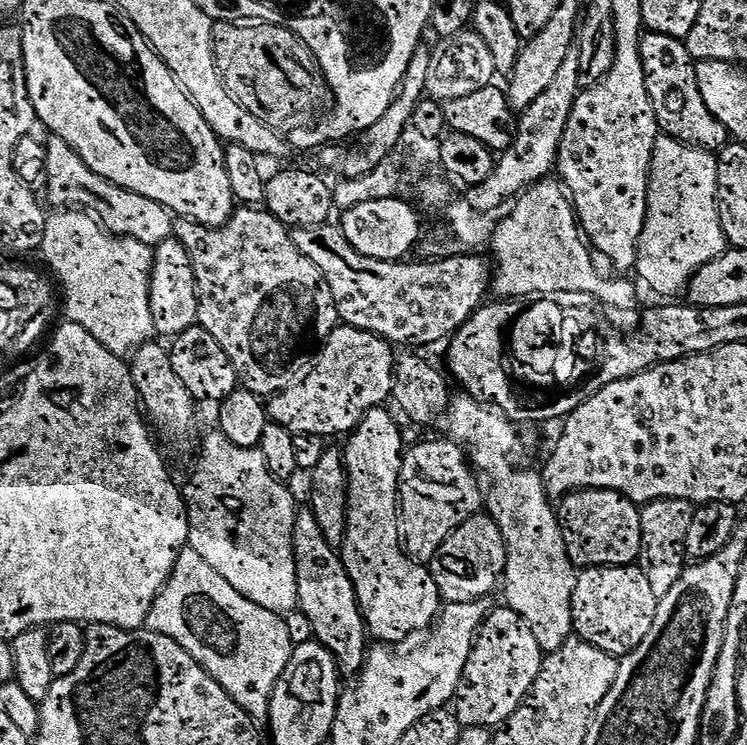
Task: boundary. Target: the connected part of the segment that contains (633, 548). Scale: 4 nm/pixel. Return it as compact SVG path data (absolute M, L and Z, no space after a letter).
M590 488L571 493L559 501L558 515L568 557L577 569L623 568L639 561L642 550L640 508L620 492Z

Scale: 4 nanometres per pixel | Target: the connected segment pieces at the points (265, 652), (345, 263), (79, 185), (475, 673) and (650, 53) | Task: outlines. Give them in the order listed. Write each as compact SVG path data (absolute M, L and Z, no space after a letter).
M185 546L176 553L176 561L172 572L164 583L164 588L157 593L148 610L146 628L149 632L166 634L192 655L214 679L242 706L253 721L260 722L268 715L268 702L272 690L282 670L286 670L286 662L290 658L294 645L290 642L290 633L286 630L284 616L278 612L262 610L250 598L238 594L202 554L198 554L191 546Z
M329 222L322 226L310 226L309 228L294 228L291 229L292 241L294 246L298 246L298 250L306 258L310 258L310 262L314 262L314 266L318 266L318 270L322 270L324 280L330 286L330 294L336 303L337 317L347 327L361 328L367 332L372 332L375 336L382 336L385 340L391 342L393 345L399 344L436 344L439 340L447 341L449 338L455 337L456 333L463 329L464 324L474 315L477 308L485 303L484 291L489 291L490 281L493 279L494 272L486 261L480 257L480 254L465 254L462 256L445 256L443 258L433 259L431 262L420 262L424 264L408 264L409 262L397 262L394 260L379 260L378 258L366 258L362 254L358 254L354 250L354 246L350 246L350 242L344 237L343 232L335 223Z
M54 135L47 137L46 150L46 185L48 196L56 200L61 196L65 205L79 206L87 210L113 236L129 236L149 246L161 244L164 240L173 239L174 216L166 206L146 198L142 194L134 194L117 184L111 184L106 178L94 174L86 162L63 140Z
M493 607L476 636L466 662L466 670L456 687L454 711L464 728L499 729L516 713L540 673L545 653L540 651L538 638L530 634L530 626L522 622L514 609Z
M645 31L643 38L640 39L640 57L646 78L646 90L650 94L650 102L654 106L654 114L660 124L661 133L665 137L689 144L692 148L703 148L705 152L713 154L719 153L721 148L727 148L730 143L729 130L726 126L722 126L722 122L718 122L718 118L714 118L714 114L710 114L710 106L702 102L702 90L698 90L696 64L688 53L687 43L666 34Z

